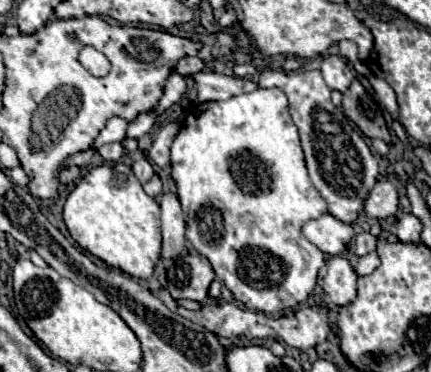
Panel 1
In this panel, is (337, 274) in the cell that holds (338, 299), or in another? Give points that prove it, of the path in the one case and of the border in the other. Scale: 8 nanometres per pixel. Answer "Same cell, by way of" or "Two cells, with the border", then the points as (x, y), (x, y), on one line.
Same cell, by way of (332, 284)

